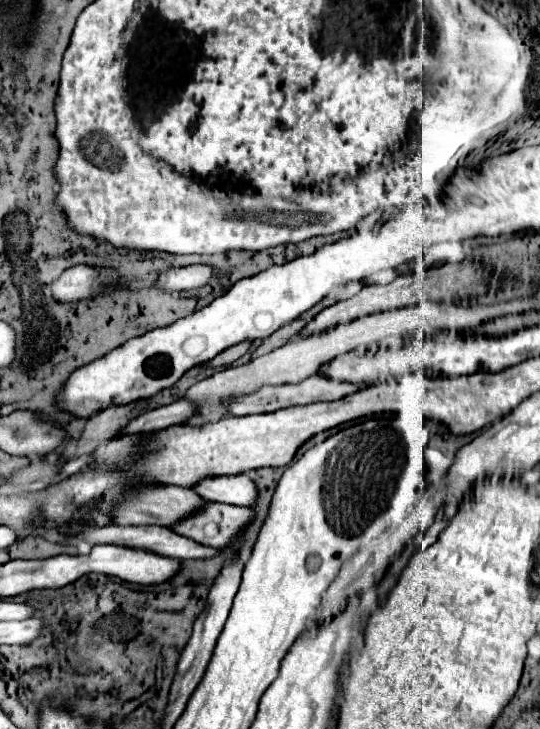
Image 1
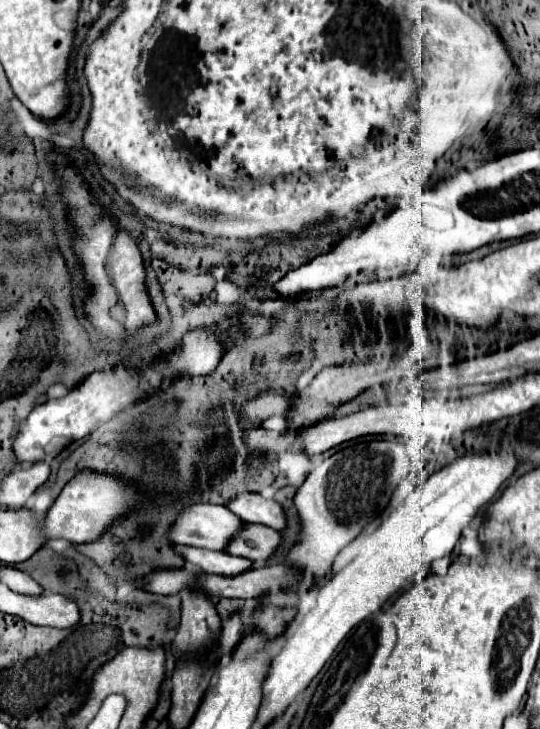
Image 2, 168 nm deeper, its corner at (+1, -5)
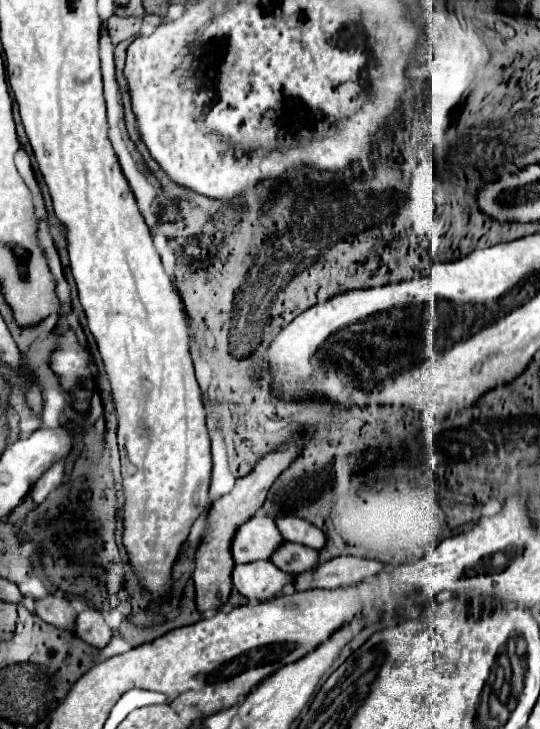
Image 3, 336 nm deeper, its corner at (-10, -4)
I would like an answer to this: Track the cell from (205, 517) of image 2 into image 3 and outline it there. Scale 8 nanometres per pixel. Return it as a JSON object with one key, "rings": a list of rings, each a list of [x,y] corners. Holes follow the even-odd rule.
{"rings":[[[254,514],[236,530],[236,536],[232,538],[232,558],[234,562],[268,560],[280,542],[282,534],[276,530],[274,520]]]}

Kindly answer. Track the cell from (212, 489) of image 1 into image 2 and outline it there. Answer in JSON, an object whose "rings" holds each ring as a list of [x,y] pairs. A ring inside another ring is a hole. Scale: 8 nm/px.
{"rings":[[[243,493],[237,499],[229,501],[227,507],[237,513],[245,523],[259,523],[259,525],[267,525],[275,531],[283,531],[287,527],[287,519],[285,519],[285,511],[283,507],[273,501],[273,499],[265,499],[257,493]]]}

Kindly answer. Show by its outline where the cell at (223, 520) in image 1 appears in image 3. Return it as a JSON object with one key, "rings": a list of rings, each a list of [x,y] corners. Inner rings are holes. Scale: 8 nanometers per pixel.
{"rings":[[[284,540],[276,548],[276,552],[272,554],[270,562],[276,564],[280,570],[288,572],[288,574],[300,574],[300,572],[316,566],[318,552],[314,548],[304,546],[304,544],[296,544],[296,542]]]}

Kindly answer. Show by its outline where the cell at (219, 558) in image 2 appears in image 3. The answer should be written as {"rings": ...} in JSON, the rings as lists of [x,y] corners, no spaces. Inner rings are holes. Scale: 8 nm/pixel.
{"rings":[[[256,560],[248,564],[234,564],[234,588],[246,598],[270,598],[292,584],[292,574],[278,570],[270,560]]]}

